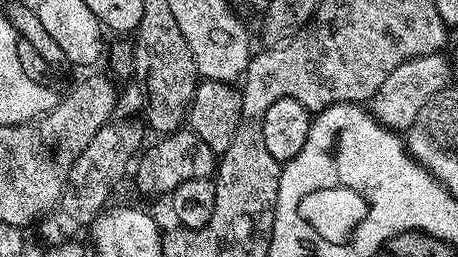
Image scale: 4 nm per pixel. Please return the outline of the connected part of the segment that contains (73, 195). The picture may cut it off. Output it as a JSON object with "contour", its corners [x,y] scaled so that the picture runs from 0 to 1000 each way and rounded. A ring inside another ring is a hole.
{"contour":[[[247,467],[218,498],[214,525],[205,525],[205,541],[197,541],[197,556],[188,556],[188,572],[162,619],[157,654],[148,661],[148,700],[118,817],[122,875],[140,903],[142,926],[164,926],[181,891],[186,903],[210,840],[227,825],[238,794],[236,763],[251,743],[253,716],[271,689],[271,654],[290,638],[293,615],[317,560],[319,502],[308,475],[306,486],[297,471]]]}

